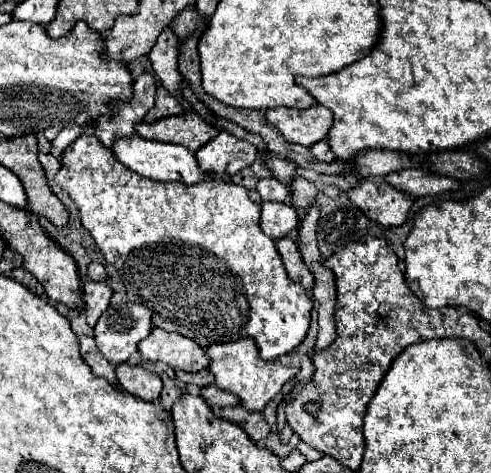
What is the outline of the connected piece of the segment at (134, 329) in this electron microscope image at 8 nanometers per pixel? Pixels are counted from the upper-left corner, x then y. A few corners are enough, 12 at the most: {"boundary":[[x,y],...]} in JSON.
{"boundary":[[111,303],[93,339],[111,365],[151,333],[151,311]]}

